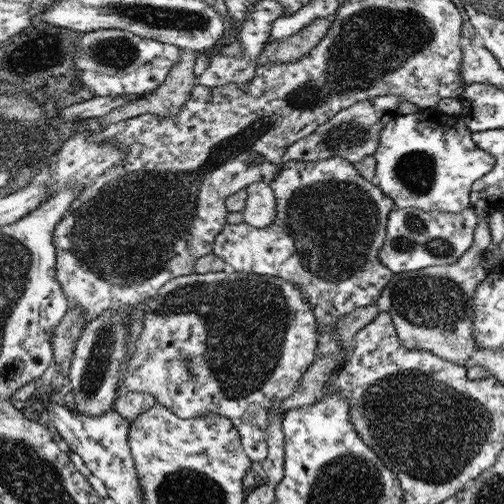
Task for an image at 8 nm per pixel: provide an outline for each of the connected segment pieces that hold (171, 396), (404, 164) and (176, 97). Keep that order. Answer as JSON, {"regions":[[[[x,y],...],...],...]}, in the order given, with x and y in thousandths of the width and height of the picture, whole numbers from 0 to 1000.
{"regions":[[[[458,534],[440,540],[413,540],[409,544],[393,544],[381,540],[369,548],[355,548],[337,554],[315,579],[290,595],[290,621],[286,639],[286,655],[270,677],[270,698],[254,718],[248,718],[248,732],[242,734],[242,760],[246,774],[266,778],[298,780],[313,804],[335,810],[345,821],[363,831],[383,825],[407,823],[409,819],[425,819],[454,829],[472,853],[478,867],[480,885],[488,901],[502,913],[520,917],[530,907],[532,897],[532,851],[530,851],[530,813],[544,802],[558,798],[565,790],[579,786],[587,774],[599,744],[623,720],[631,706],[629,675],[631,675],[631,639],[627,627],[619,621],[619,611],[611,601],[607,587],[591,569],[552,548],[510,546],[504,542],[468,540]]],[[[865,214],[837,216],[813,228],[790,228],[754,260],[754,282],[740,306],[748,327],[744,333],[746,367],[772,389],[784,415],[810,411],[849,417],[879,417],[897,425],[917,421],[933,411],[933,379],[942,357],[960,349],[982,323],[982,313],[938,284],[937,262],[905,228],[885,228]]],[[[359,97],[357,119],[337,137],[325,165],[308,181],[302,181],[294,192],[278,192],[270,200],[246,206],[238,214],[224,218],[218,226],[198,232],[202,250],[224,248],[238,238],[250,238],[278,230],[282,226],[302,226],[310,230],[351,230],[357,216],[365,212],[369,200],[379,192],[379,179],[389,171],[391,155],[385,151],[381,137],[389,133],[389,119],[397,113],[393,101]]]]}

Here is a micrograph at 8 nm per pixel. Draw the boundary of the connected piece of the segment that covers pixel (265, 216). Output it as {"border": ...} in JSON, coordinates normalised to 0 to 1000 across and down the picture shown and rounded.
{"border":[[[506,361],[486,373],[490,395],[480,419],[482,440],[498,450],[528,452],[544,440],[548,395],[534,363]]]}

